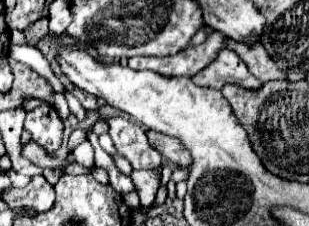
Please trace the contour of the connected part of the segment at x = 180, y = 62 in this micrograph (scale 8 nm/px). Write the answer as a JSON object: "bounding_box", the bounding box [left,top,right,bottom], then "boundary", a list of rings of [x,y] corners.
{"bounding_box":[128,33,224,77],"boundary":[[[212,33],[202,45],[188,47],[172,57],[132,57],[128,65],[132,69],[148,69],[164,77],[192,77],[204,69],[220,49],[224,49],[224,33]]]}

